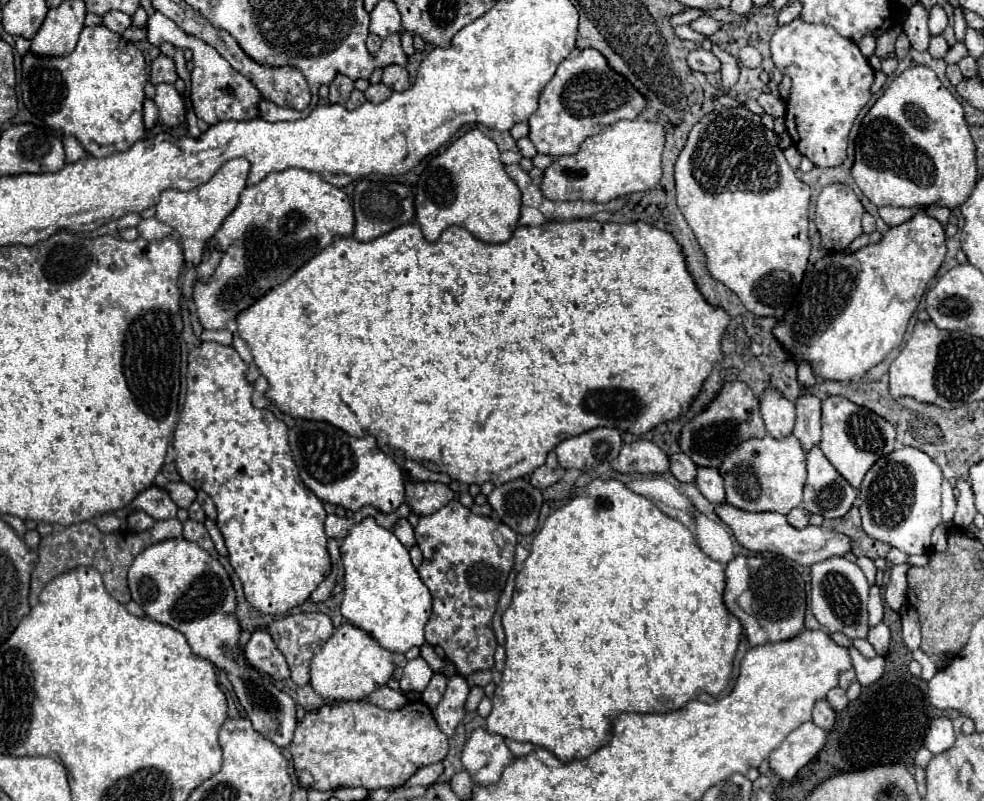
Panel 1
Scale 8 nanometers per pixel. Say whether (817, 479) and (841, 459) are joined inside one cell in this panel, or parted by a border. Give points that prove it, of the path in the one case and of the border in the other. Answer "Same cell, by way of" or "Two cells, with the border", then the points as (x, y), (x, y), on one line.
Two cells, with the border (819, 446), (822, 453), (828, 458), (828, 461), (834, 465), (836, 471), (858, 491)

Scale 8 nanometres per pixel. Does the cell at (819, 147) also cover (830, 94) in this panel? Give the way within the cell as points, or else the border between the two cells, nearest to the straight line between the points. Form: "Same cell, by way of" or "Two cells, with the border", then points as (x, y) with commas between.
Same cell, by way of (820, 138)

